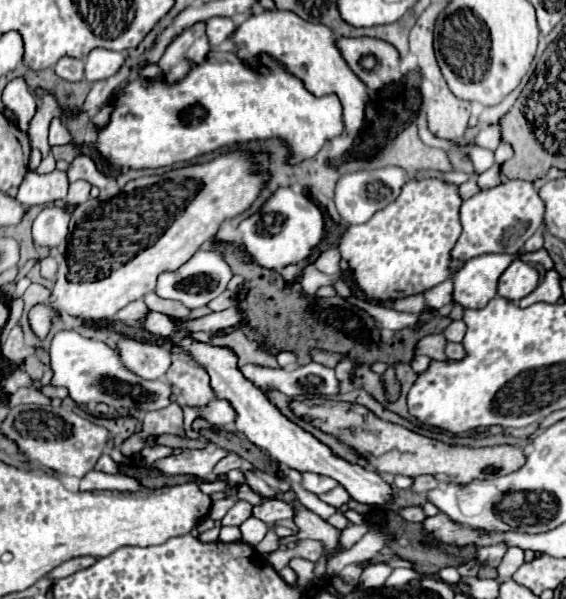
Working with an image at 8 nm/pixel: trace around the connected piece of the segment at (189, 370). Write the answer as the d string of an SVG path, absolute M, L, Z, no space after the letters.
M172 356L172 366L166 372L166 380L186 400L188 406L204 406L214 396L204 368L192 364L188 358Z

